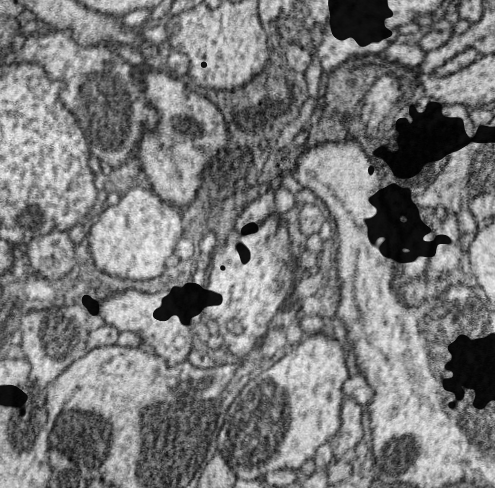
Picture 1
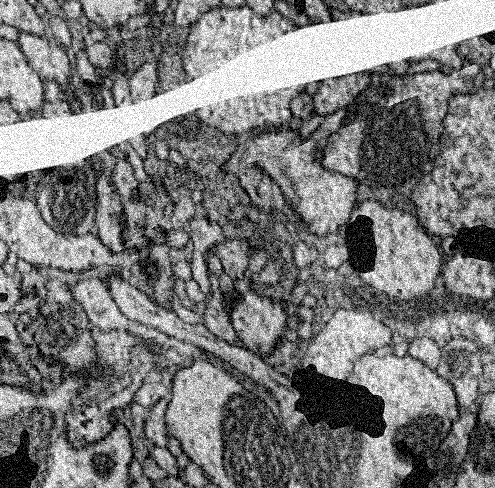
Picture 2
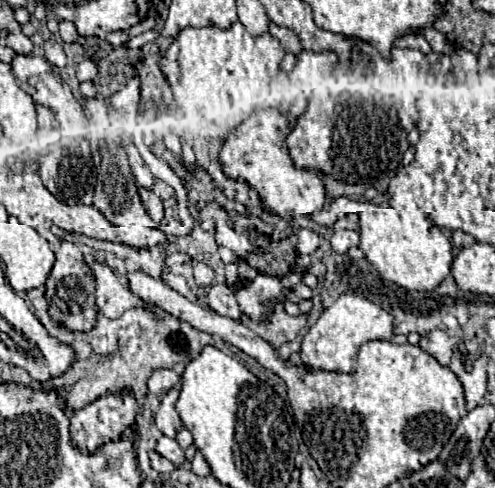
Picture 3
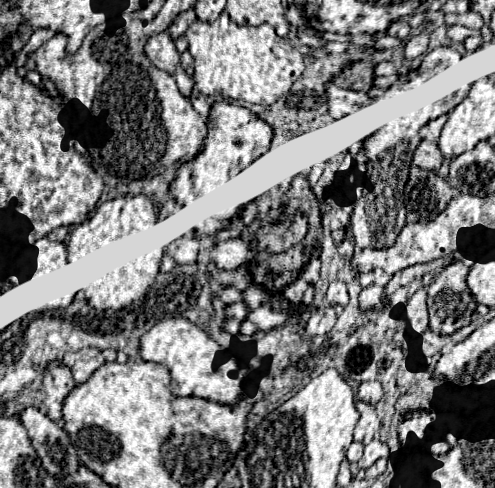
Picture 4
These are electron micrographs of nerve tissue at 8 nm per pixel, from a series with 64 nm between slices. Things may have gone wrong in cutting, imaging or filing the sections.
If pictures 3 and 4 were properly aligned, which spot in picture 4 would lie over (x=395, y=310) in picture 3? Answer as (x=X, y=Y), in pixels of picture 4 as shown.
(x=131, y=328)

